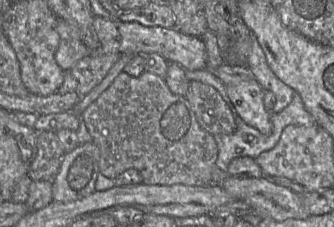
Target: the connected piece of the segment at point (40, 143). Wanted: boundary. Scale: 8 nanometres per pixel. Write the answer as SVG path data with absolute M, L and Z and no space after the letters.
M37 131L37 152L27 175L32 180L52 180L57 174L65 150L54 131Z

